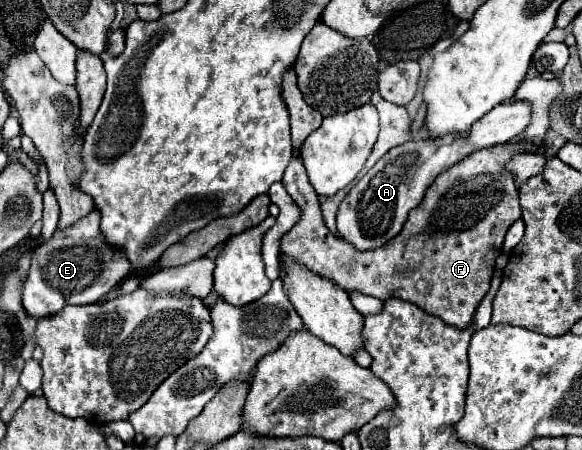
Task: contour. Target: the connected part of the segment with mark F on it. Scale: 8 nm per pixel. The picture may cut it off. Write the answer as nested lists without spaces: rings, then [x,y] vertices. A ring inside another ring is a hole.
[[[516,140],[490,150],[482,148],[472,152],[430,184],[422,204],[410,212],[402,232],[394,236],[390,244],[370,252],[358,252],[352,244],[328,232],[318,194],[306,180],[302,160],[294,158],[284,172],[282,184],[304,214],[298,224],[282,236],[280,252],[306,264],[312,272],[334,280],[346,292],[360,290],[380,300],[392,296],[402,298],[432,316],[440,316],[446,324],[466,328],[490,288],[494,260],[502,254],[504,236],[514,220],[522,216],[518,184],[514,174],[504,166],[516,154],[540,150],[544,150],[544,144]]]

